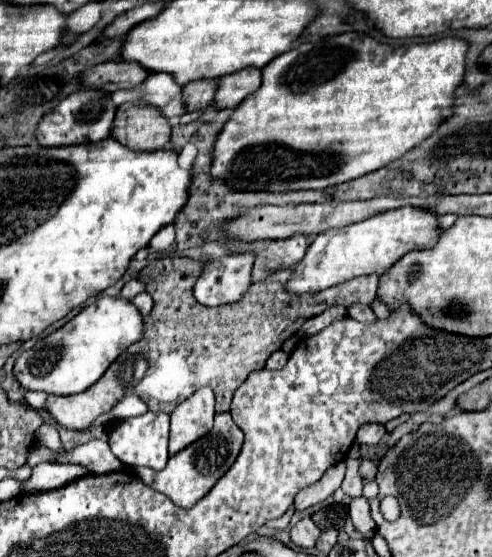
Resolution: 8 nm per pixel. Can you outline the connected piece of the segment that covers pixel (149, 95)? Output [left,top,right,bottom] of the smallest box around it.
[111,74,185,118]

